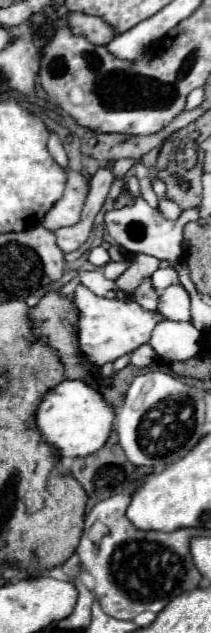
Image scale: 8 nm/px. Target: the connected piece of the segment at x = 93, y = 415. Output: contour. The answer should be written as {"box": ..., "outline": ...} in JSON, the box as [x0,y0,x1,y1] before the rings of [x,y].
{"box":[36,381,114,457],"outline":[[[62,381],[44,395],[36,411],[36,425],[42,433],[42,439],[54,445],[62,457],[86,457],[102,449],[112,433],[112,423],[114,407],[98,389],[84,381]]]}

